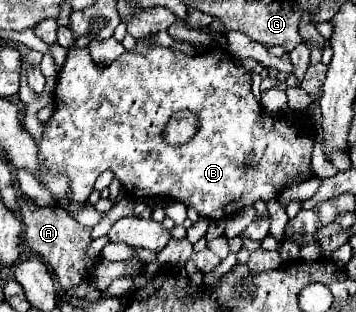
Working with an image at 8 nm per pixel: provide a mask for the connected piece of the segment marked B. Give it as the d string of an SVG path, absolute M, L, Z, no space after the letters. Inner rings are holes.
M151 36L147 38L141 38L137 40L137 48L133 52L123 52L115 62L111 62L109 66L101 66L101 64L95 64L91 62L91 52L89 48L69 48L69 54L67 54L67 60L59 72L59 80L57 80L57 86L55 86L55 112L51 116L51 120L45 124L45 130L43 130L43 136L41 140L37 142L37 148L39 148L39 162L41 162L41 172L43 174L63 174L69 178L71 186L69 186L69 192L67 192L67 198L71 202L85 202L89 198L89 194L93 192L93 184L97 180L97 176L105 170L111 170L117 180L125 186L125 190L133 196L133 198L145 198L145 200L151 200L151 198L161 198L161 196L167 196L167 198L175 198L187 206L193 206L201 218L211 218L211 220L221 220L225 216L231 216L247 206L253 206L255 200L271 200L275 198L281 188L287 188L289 184L299 184L301 182L301 176L307 174L311 176L311 150L313 150L313 136L311 134L305 134L301 126L293 124L293 122L287 122L287 120L277 120L277 118L271 118L267 116L267 112L261 108L261 102L255 100L253 92L251 92L251 80L249 80L249 70L245 70L243 66L235 64L231 60L229 54L225 54L223 50L209 50L205 54L199 54L199 56L189 56L189 54L183 54L179 50L171 50L171 48L161 48L161 46L155 46ZM177 110L191 110L195 114L199 114L201 118L201 128L199 132L195 134L193 140L189 140L187 144L183 146L169 146L165 140L163 140L163 130L165 130L165 124L167 120L177 112Z

